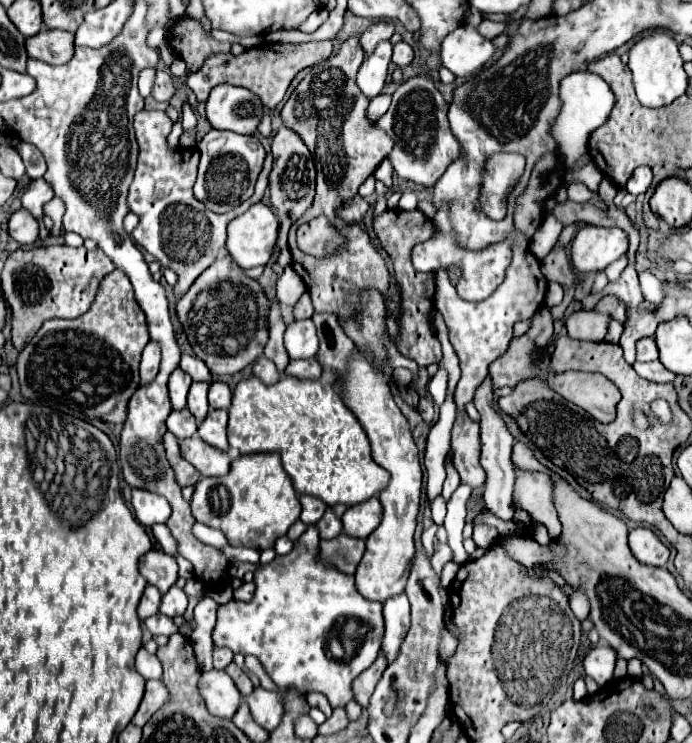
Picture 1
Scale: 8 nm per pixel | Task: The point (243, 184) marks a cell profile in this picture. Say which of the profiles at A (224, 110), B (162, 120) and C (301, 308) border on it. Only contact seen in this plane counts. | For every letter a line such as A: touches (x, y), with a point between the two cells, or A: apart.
A: touches (233, 131)
B: touches (234, 206)
C: apart

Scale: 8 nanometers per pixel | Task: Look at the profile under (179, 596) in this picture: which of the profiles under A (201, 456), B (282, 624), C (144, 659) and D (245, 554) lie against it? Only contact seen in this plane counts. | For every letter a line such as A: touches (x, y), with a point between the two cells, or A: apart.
A: apart
B: apart
C: apart
D: apart

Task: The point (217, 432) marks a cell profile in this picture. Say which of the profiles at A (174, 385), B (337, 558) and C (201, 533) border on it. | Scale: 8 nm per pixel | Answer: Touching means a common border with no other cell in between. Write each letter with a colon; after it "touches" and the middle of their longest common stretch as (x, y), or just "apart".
A: apart
B: apart
C: apart

